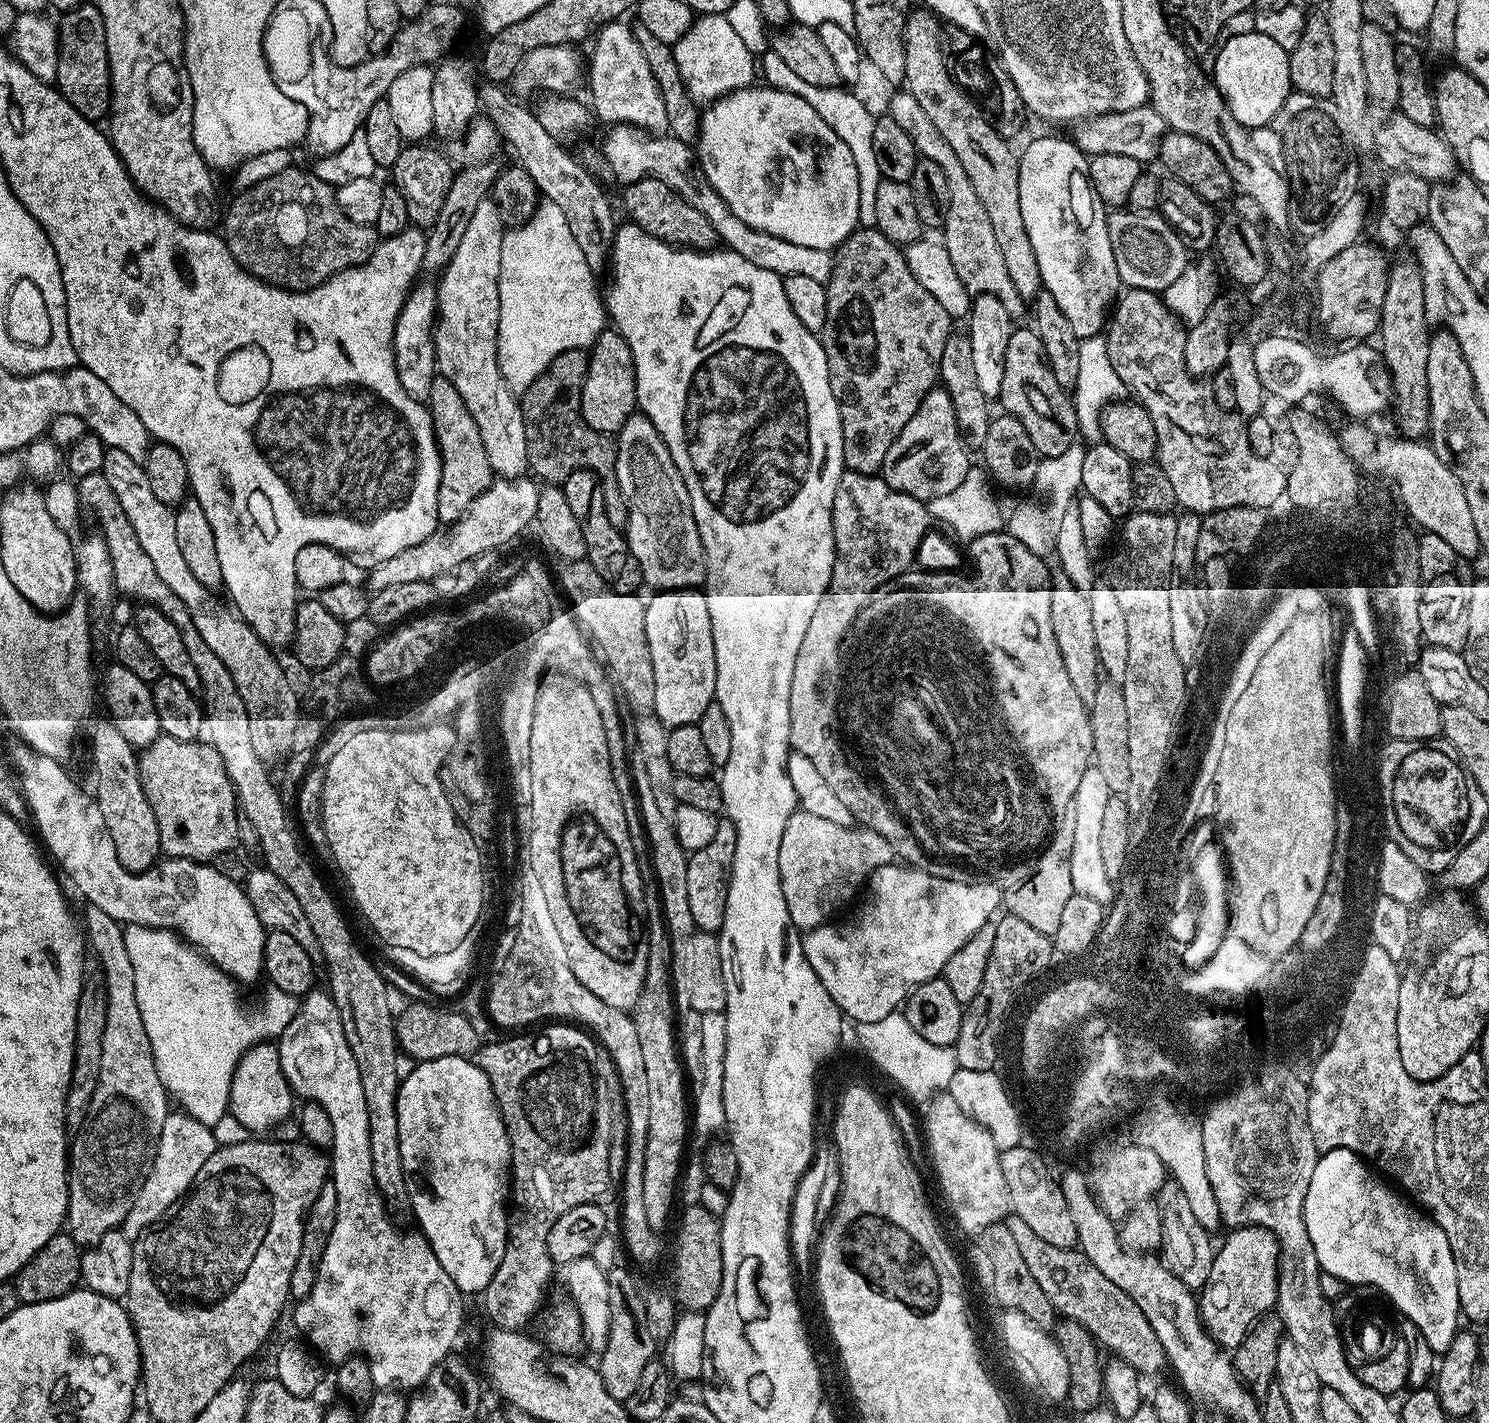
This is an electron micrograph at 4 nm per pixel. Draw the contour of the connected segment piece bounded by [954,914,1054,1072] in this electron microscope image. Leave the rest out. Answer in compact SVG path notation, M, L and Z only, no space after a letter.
M1001 915L995 921L994 950L990 953L990 962L986 974L982 977L982 986L974 998L967 1004L962 1018L962 1030L958 1030L955 1042L956 1067L966 1070L991 1072L1000 1060L1000 1035L1004 1032L1004 1019L1012 1008L1012 999L1023 984L1028 984L1054 957L1054 944L1042 930L1034 930L1017 916Z

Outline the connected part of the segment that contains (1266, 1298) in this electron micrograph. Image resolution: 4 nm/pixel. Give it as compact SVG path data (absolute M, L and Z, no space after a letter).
M1262 1227L1235 1228L1227 1234L1222 1246L1216 1248L1210 1278L1206 1278L1198 1303L1208 1335L1221 1348L1234 1350L1256 1321L1275 1309L1280 1282L1280 1244L1272 1231Z

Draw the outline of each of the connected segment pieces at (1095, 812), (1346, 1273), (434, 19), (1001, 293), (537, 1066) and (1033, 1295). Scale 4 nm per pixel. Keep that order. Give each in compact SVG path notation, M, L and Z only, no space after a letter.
M1090 766L1086 774L1078 781L1078 790L1072 799L1074 810L1074 850L1070 854L1070 878L1072 890L1078 894L1086 894L1086 898L1094 898L1094 902L1108 906L1114 897L1114 881L1102 862L1101 831L1102 818L1106 811L1106 802L1114 795L1110 786L1106 786L1104 775Z
M1335 1148L1323 1153L1314 1166L1304 1203L1304 1221L1306 1234L1310 1234L1310 1246L1314 1246L1321 1272L1329 1272L1344 1280L1348 1286L1373 1284L1420 1331L1429 1350L1443 1354L1457 1334L1456 1323L1462 1320L1458 1270L1454 1266L1450 1242L1442 1226L1434 1223L1431 1216L1409 1203L1395 1187L1387 1188L1379 1178L1361 1157L1348 1148Z
M433 3L421 16L401 23L398 34L388 43L388 47L369 55L361 64L352 68L333 68L330 62L321 58L314 68L316 72L328 72L328 81L324 84L324 105L309 115L308 132L303 138L303 143L308 144L313 157L332 156L342 150L342 146L346 146L346 142L350 142L350 138L363 129L366 114L370 114L370 106L387 97L390 86L394 86L394 78L419 64L435 65L438 60L436 36L448 40L458 35L463 28L462 9L452 4Z
M906 90L893 91L887 115L892 116L894 122L898 122L902 130L906 130L906 134L910 134L910 142L914 142L917 153L937 163L946 174L950 208L942 227L942 243L946 254L950 254L950 262L954 262L954 270L958 270L958 278L962 278L962 286L966 286L966 290L973 297L996 295L1013 318L1019 318L1023 312L1025 315L1026 302L1018 294L1018 290L1014 290L1014 282L1010 282L1010 270L1006 270L1002 250L998 250L998 238L994 238L994 229L990 227L986 206L982 206L978 193L974 191L962 162L958 162L958 154L954 154L950 142L942 138L934 122L930 122L926 110L922 110L920 103L914 99L914 94Z
M552 1022L541 1032L536 1032L533 1036L520 1036L524 1034L512 1034L509 1040L496 1040L493 1044L488 1042L481 1043L474 1053L476 1065L490 1078L490 1086L494 1090L496 1105L500 1107L500 1116L504 1119L504 1125L508 1131L508 1141L512 1143L512 1167L510 1169L510 1204L508 1214L508 1235L505 1242L505 1250L502 1254L501 1264L494 1272L489 1284L484 1288L482 1299L484 1299L484 1312L492 1319L491 1323L497 1328L510 1328L513 1330L524 1330L529 1326L528 1323L537 1319L542 1305L545 1303L544 1291L548 1288L548 1283L552 1280L554 1265L548 1253L548 1239L550 1238L550 1226L566 1214L566 1210L574 1206L583 1204L607 1205L607 1200L614 1196L614 1184L612 1180L614 1174L610 1170L611 1146L616 1132L616 1116L618 1120L618 1101L612 1097L612 1075L616 1073L616 1068L612 1064L607 1052L600 1047L599 1043L587 1031L573 1026L568 1022Z
M1001 1222L986 1226L986 1230L975 1233L972 1249L969 1250L968 1256L972 1259L972 1264L976 1267L976 1280L984 1287L984 1292L996 1304L1001 1304L1001 1309L1009 1312L1021 1312L1026 1314L1026 1318L1030 1318L1030 1322L1034 1322L1038 1327L1045 1330L1055 1329L1058 1323L1058 1313L1054 1306L1050 1304L1050 1299L1046 1298L1046 1294L1042 1292L1038 1282L1034 1280L1030 1274L1029 1267L1026 1266L1022 1259L1018 1245L1014 1242L1013 1236L1010 1234L1007 1223Z

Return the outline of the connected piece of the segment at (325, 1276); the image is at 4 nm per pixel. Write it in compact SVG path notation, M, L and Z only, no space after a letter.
M309 991L300 1000L300 1009L296 1011L294 1018L290 1018L290 1026L286 1026L286 1030L282 1030L282 1034L278 1037L278 1047L280 1050L280 1061L282 1062L282 1074L286 1078L288 1085L292 1087L293 1093L299 1099L301 1096L301 1101L317 1104L329 1115L330 1126L333 1132L333 1140L330 1147L330 1182L334 1186L334 1190L337 1191L337 1212L334 1218L333 1229L330 1230L330 1234L322 1244L324 1253L322 1254L322 1262L318 1266L314 1290L310 1290L308 1297L295 1305L296 1309L294 1309L295 1307L291 1309L291 1312L293 1311L292 1320L296 1323L297 1330L301 1332L299 1335L305 1341L308 1339L309 1342L307 1341L307 1343L325 1361L328 1359L336 1360L335 1362L343 1362L359 1354L368 1361L372 1383L377 1389L391 1388L393 1390L405 1390L404 1388L408 1388L407 1390L415 1390L426 1382L430 1370L434 1370L439 1364L442 1364L446 1357L455 1349L452 1347L455 1346L456 1339L460 1336L460 1327L464 1324L465 1297L450 1274L446 1273L442 1268L441 1263L438 1262L437 1255L431 1249L430 1242L421 1231L399 1232L392 1225L391 1218L393 1219L393 1217L390 1215L389 1209L384 1203L384 1198L374 1182L374 1170L370 1162L370 1110L366 1110L366 1098L362 1095L362 1074L358 1074L358 1062L354 1062L354 1054L350 1054L350 1046L344 1037L342 1018L338 1014L338 1006L333 1002L331 995L327 991L316 991Z

